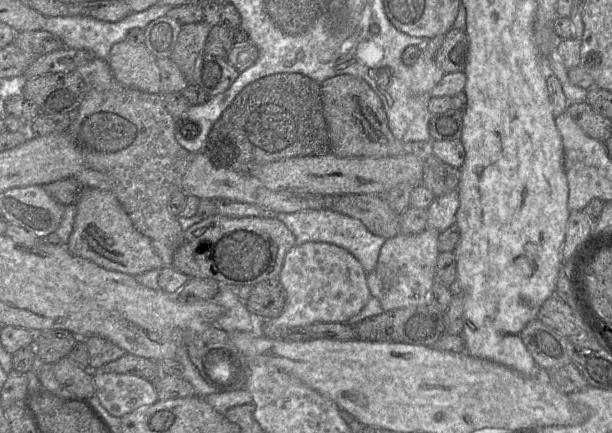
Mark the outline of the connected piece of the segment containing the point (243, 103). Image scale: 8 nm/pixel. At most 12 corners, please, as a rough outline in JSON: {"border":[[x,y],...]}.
{"border":[[320,85],[243,88],[202,152],[217,168],[329,153]]}

